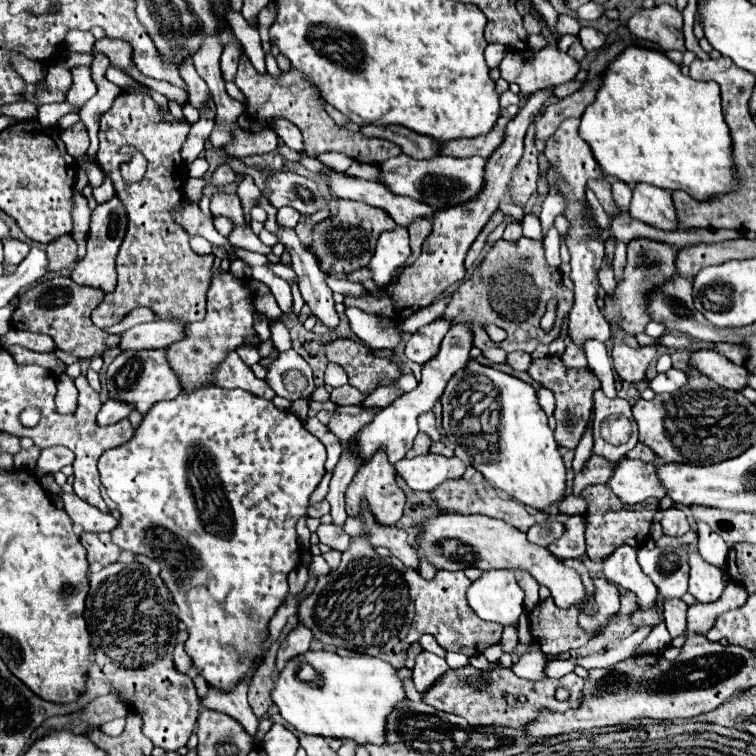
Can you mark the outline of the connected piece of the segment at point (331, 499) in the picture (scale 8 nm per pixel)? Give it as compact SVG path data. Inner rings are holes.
M353 440L343 442L343 454L335 466L331 484L329 484L329 492L325 496L325 500L331 504L331 518L333 524L337 528L343 528L343 522L347 518L345 514L345 490L349 486L349 482L353 480L357 468L361 466L361 460L357 460L357 452L353 452Z

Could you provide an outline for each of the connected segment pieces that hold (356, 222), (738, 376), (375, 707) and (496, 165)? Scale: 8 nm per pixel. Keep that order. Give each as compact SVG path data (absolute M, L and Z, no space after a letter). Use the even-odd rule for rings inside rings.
M335 200L339 206L337 216L329 216L323 222L313 226L313 240L307 246L311 254L319 260L321 270L327 274L349 274L359 268L365 268L369 260L373 258L373 248L377 244L377 238L383 230L395 228L397 224L387 212L381 212L381 208L373 208L369 204L361 204L355 200Z
M713 348L693 350L689 364L699 368L701 374L709 376L713 382L717 382L723 388L737 392L743 386L747 386L745 366L737 366L731 360L725 360L725 356L721 356L721 352L713 350Z
M309 650L301 656L295 656L285 664L277 674L271 698L279 708L279 714L303 734L319 734L333 738L353 738L357 744L383 744L385 740L385 720L399 700L405 698L403 682L397 678L395 668L381 658L351 658L339 656L337 652L327 650Z
M549 86L549 88L529 94L525 106L507 124L505 142L491 154L491 158L487 160L487 166L485 166L485 192L481 192L481 196L477 196L477 200L469 200L469 204L457 204L457 208L441 208L441 212L435 210L433 220L431 220L433 230L423 242L421 256L411 266L407 266L393 284L385 286L381 292L375 292L375 294L369 292L367 296L361 296L361 298L345 296L345 306L357 306L371 314L379 312L383 316L389 316L395 322L401 322L401 320L409 318L413 312L417 312L419 308L429 306L451 284L463 280L465 254L467 254L469 246L473 244L473 240L477 238L477 234L481 232L481 228L487 224L489 216L499 208L501 198L507 194L513 170L523 154L523 136L527 132L527 126L537 118L543 104L553 96L553 88L555 86Z

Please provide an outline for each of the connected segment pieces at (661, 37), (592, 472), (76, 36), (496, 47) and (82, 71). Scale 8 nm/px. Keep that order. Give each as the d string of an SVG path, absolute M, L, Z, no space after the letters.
M661 4L651 10L639 10L629 18L627 28L639 40L649 40L657 44L663 52L685 52L683 16L677 8L669 4Z
M593 454L589 464L581 470L581 474L575 476L573 480L573 494L577 496L583 488L591 484L605 484L613 474L616 463L607 462L603 457Z
M73 30L69 32L69 36L65 38L65 46L67 50L77 53L89 53L92 51L96 39L91 32L85 30Z
M489 44L489 46L485 48L485 60L487 60L487 66L489 66L489 68L497 68L497 66L501 64L505 52L507 52L505 46L501 46L501 44Z
M75 68L75 70L71 70L71 74L73 74L73 88L67 92L69 94L67 102L71 106L75 106L75 108L83 108L83 104L91 96L95 96L97 88L95 88L95 84L91 80L89 68Z

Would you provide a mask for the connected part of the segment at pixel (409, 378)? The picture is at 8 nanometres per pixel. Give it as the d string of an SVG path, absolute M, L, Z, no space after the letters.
M401 374L397 380L393 380L393 386L403 390L403 394L407 394L407 392L411 392L417 386L417 380L415 380L413 374Z

